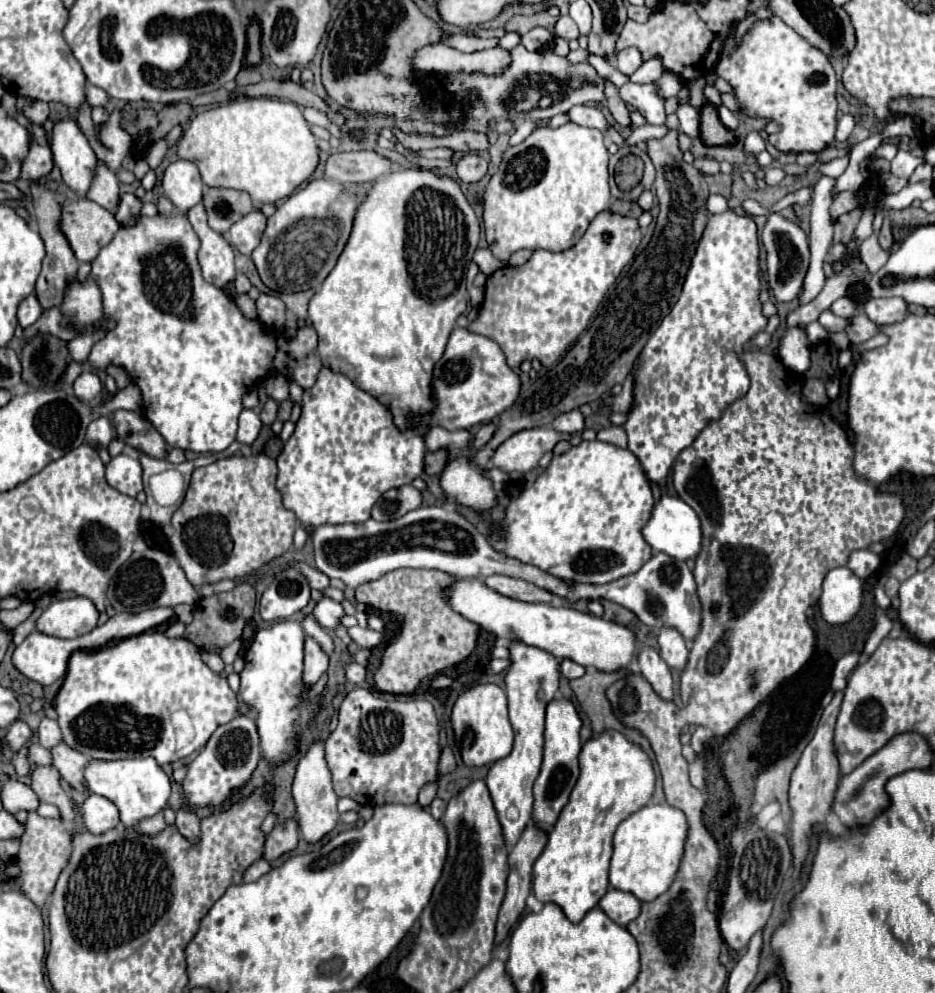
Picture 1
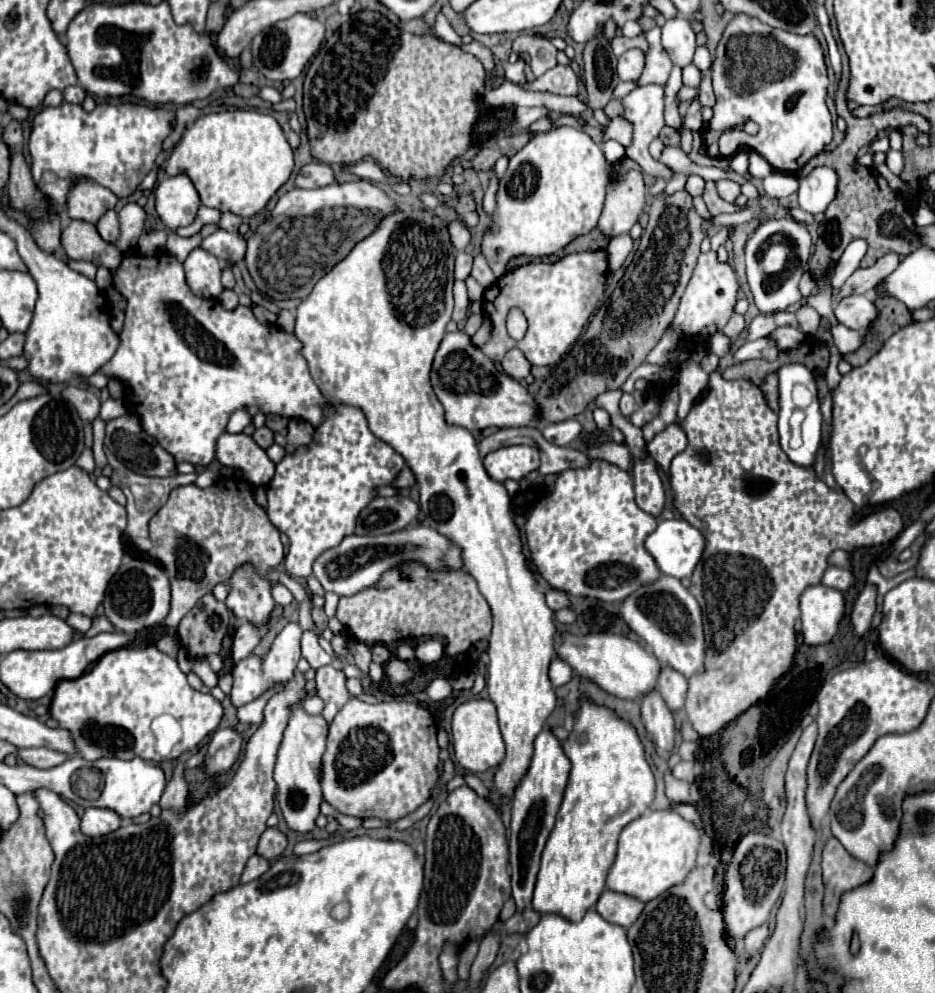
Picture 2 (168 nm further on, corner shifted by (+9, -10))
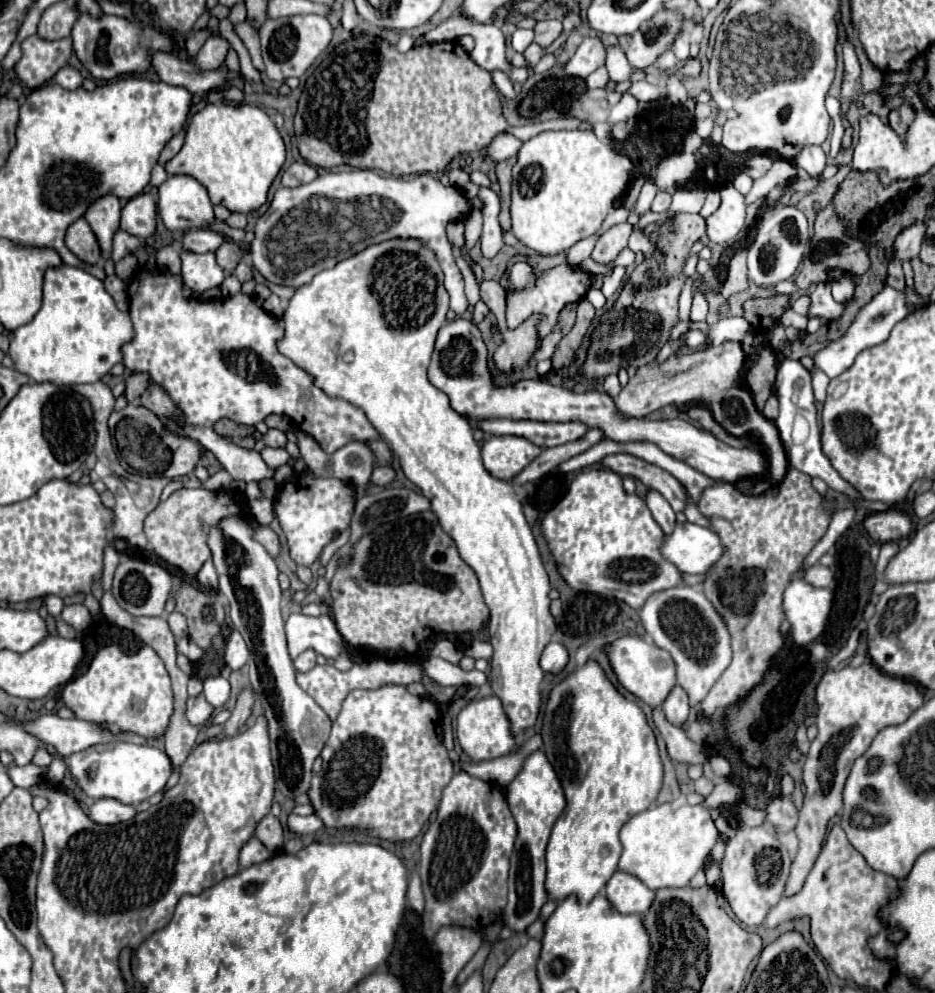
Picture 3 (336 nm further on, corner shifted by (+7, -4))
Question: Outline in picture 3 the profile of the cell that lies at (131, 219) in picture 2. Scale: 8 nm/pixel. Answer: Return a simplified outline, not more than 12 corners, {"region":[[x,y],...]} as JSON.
{"region":[[141,193],[121,209],[121,229],[155,233],[155,199]]}

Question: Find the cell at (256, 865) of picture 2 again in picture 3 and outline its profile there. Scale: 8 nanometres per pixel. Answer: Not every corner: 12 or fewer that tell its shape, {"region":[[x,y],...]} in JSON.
{"region":[[251,839],[239,853],[243,869],[271,857],[259,839]]}

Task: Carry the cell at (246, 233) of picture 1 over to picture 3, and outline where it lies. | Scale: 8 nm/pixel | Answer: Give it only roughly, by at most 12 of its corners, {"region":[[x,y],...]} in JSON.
{"region":[[199,229],[181,237],[187,251],[215,253],[225,237]]}

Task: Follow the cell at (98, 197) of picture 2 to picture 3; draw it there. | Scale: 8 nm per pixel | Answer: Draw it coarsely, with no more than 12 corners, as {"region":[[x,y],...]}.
{"region":[[115,195],[99,197],[83,215],[99,239],[103,257],[119,229],[121,205]]}

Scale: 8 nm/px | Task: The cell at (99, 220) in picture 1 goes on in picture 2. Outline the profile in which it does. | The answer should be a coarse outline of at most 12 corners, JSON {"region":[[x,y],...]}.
{"region":[[71,221],[61,245],[69,259],[115,271],[125,255],[97,235]]}

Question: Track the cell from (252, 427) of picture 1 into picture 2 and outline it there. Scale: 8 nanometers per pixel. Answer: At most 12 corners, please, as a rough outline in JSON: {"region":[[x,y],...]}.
{"region":[[223,433],[215,457],[255,487],[275,463],[245,433]]}

